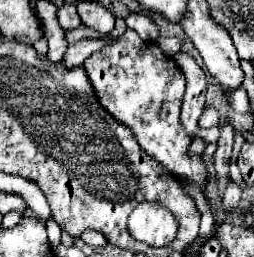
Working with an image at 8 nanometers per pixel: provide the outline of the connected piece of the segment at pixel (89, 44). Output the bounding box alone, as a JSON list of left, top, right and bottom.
[64,39,114,67]

